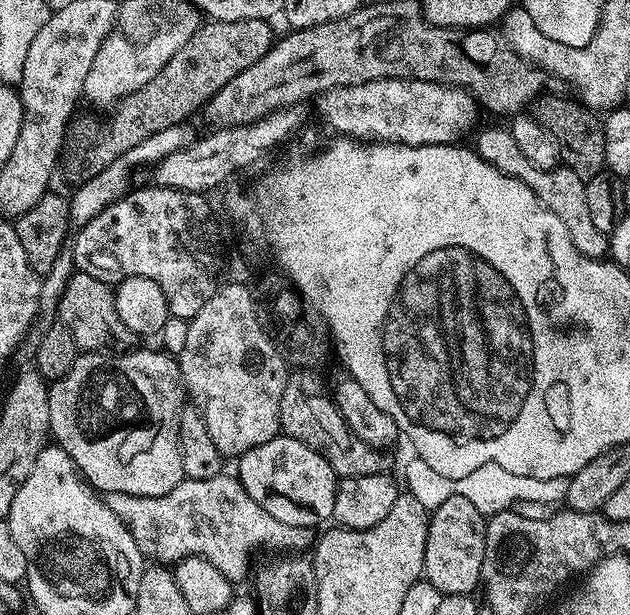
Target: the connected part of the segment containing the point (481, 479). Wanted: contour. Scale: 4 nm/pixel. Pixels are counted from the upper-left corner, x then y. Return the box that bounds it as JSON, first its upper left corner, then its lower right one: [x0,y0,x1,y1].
[405,458,569,518]

